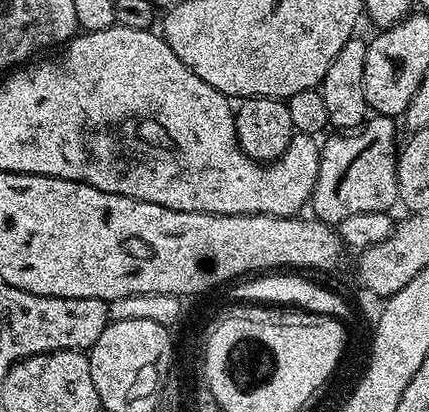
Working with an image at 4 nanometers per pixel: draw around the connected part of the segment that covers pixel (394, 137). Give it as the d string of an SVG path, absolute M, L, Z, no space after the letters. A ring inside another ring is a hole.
M367 116L364 124L350 132L335 132L321 142L320 167L308 202L308 209L317 220L335 227L348 215L360 211L393 210L398 200L398 155L400 137L395 118Z

